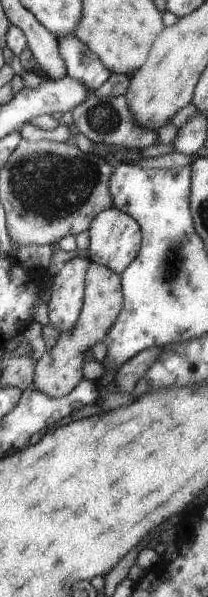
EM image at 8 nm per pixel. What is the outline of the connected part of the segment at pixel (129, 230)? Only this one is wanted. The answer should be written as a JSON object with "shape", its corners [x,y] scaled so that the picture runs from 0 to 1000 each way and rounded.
{"shape":[[[543,345],[490,352],[476,362],[438,372],[423,382],[423,397],[428,410],[413,417],[438,439],[514,447],[567,461],[615,449],[673,419],[673,377],[611,357],[563,352]]]}

